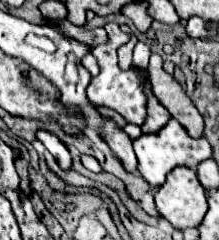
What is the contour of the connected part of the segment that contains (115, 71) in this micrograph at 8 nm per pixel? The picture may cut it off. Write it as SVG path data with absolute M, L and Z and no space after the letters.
M115 22L107 24L105 28L107 28L109 42L91 48L91 54L97 58L101 72L99 72L99 74L91 80L91 84L87 86L87 98L89 98L95 106L101 106L101 104L103 104L103 106L109 106L109 108L113 108L115 112L123 114L127 122L133 122L133 124L139 124L139 126L141 126L143 120L145 120L145 116L147 116L147 112L145 112L147 98L145 98L145 94L143 94L143 82L146 77L144 75L148 75L147 66L149 56L151 56L151 50L149 50L149 46L145 46L143 42L137 42L133 53L133 67L131 67L131 70L125 72L125 70L121 70L121 68L117 66L117 48L119 48L121 44L125 44L125 42L129 40L129 36L127 36L125 32L121 32L119 24L115 24Z

